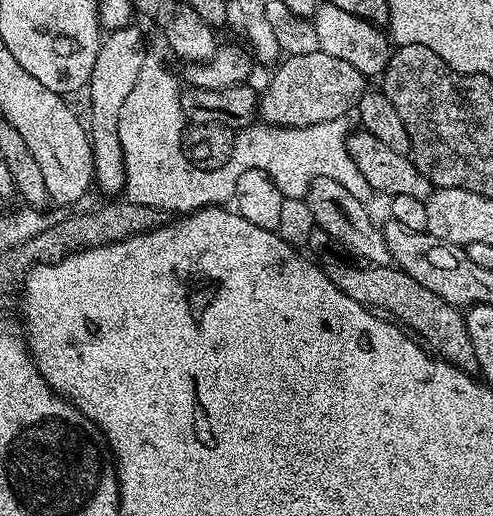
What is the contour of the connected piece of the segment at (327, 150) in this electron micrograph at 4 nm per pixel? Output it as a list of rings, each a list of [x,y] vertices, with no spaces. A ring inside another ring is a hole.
[[[159,39],[147,47],[144,64],[140,69],[140,76],[138,76],[134,88],[132,88],[126,102],[120,109],[118,140],[125,173],[122,188],[126,192],[124,196],[127,201],[146,204],[147,207],[156,207],[165,212],[180,210],[176,212],[191,213],[193,210],[203,209],[205,206],[229,203],[235,197],[239,177],[250,171],[265,171],[286,198],[307,197],[309,188],[318,179],[330,179],[335,180],[348,192],[353,193],[354,198],[359,202],[365,204],[370,202],[369,198],[373,197],[374,191],[370,188],[366,178],[362,176],[362,172],[358,170],[358,166],[349,154],[347,140],[352,126],[347,123],[348,120],[345,117],[336,118],[332,122],[319,122],[315,126],[302,128],[253,124],[236,134],[230,160],[222,168],[196,168],[194,164],[190,163],[184,150],[186,119],[181,104],[182,85],[180,86],[175,74],[170,72],[164,64],[166,56],[170,54],[167,39]]]

